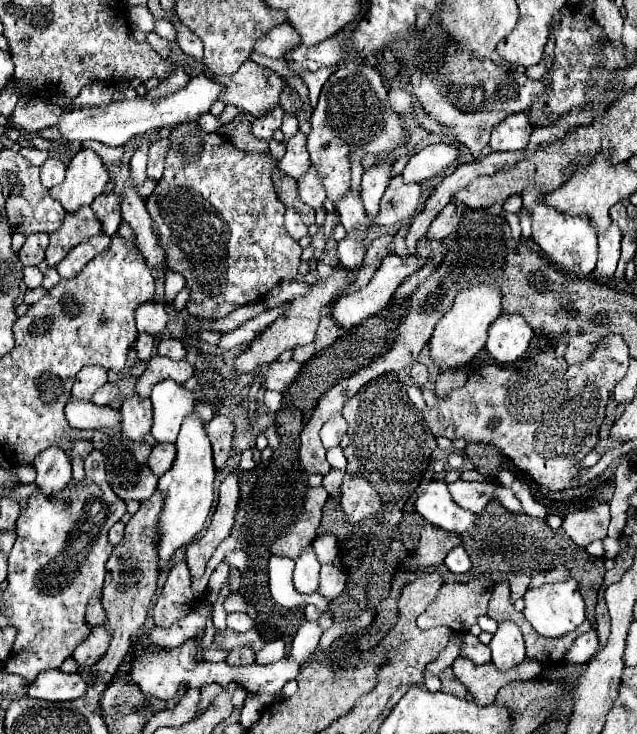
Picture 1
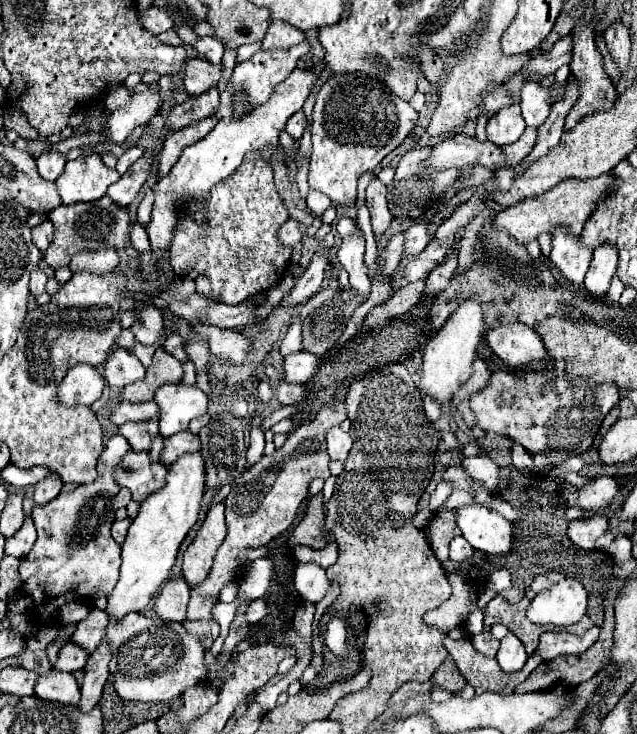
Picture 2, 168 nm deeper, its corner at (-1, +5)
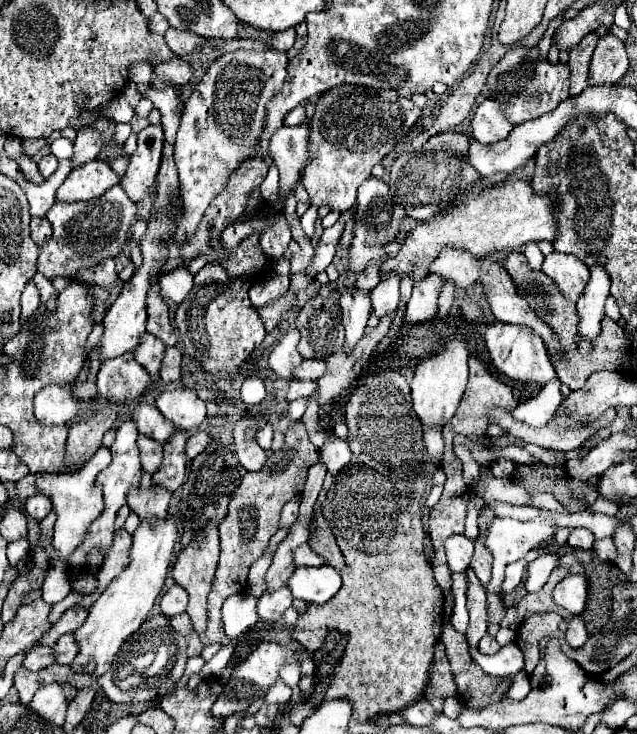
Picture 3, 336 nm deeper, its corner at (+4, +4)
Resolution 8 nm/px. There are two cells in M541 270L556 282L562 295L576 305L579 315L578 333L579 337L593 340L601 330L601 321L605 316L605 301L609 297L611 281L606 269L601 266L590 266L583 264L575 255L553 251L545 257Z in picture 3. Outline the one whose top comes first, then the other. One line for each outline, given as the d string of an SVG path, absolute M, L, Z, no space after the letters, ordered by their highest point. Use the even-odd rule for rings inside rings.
M555 250L545 257L541 270L556 282L562 295L574 304L590 280L589 268L578 257Z
M590 266L590 280L578 298L576 310L579 315L579 337L593 340L601 330L601 321L605 316L605 301L609 297L611 281L606 269Z

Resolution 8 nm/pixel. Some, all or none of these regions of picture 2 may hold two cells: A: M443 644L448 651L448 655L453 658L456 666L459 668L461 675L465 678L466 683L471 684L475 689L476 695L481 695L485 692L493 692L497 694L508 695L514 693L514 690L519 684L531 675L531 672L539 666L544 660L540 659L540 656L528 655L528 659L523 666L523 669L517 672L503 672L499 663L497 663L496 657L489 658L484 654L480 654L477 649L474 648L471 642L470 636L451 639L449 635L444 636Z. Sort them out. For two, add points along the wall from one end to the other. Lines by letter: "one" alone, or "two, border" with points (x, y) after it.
A: one

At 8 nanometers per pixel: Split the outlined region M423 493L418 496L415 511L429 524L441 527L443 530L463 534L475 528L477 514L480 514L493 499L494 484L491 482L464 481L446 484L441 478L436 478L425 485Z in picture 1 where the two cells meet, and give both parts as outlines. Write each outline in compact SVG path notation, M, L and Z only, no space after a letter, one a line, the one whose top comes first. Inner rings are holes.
M441 478L430 481L423 490L416 499L415 511L429 524L459 534L475 528L477 514L456 504L448 484Z
M464 481L449 483L448 489L453 501L471 513L480 514L493 499L494 484L491 482Z

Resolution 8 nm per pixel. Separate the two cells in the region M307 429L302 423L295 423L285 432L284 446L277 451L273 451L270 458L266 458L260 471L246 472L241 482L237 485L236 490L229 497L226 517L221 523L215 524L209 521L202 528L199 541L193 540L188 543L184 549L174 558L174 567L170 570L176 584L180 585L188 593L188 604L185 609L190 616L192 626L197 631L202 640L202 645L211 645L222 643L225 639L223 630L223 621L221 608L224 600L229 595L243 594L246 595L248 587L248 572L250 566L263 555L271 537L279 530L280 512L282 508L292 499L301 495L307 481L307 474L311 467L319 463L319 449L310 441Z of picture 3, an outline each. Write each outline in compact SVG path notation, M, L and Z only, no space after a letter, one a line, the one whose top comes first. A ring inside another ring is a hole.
M295 423L285 432L284 446L266 458L260 471L246 472L229 497L226 517L217 524L220 556L213 584L207 597L207 625L200 636L202 645L222 643L225 639L221 608L229 595L246 595L250 566L263 555L271 537L279 530L280 512L292 499L301 495L311 467L319 463L319 449L310 441L302 423Z
M209 521L199 533L199 541L194 539L193 542L188 543L174 558L175 563L173 569L170 570L170 575L175 583L182 586L188 593L189 599L185 612L190 616L192 626L201 636L205 633L207 625L207 597L213 584L221 547L217 524L213 521Z

